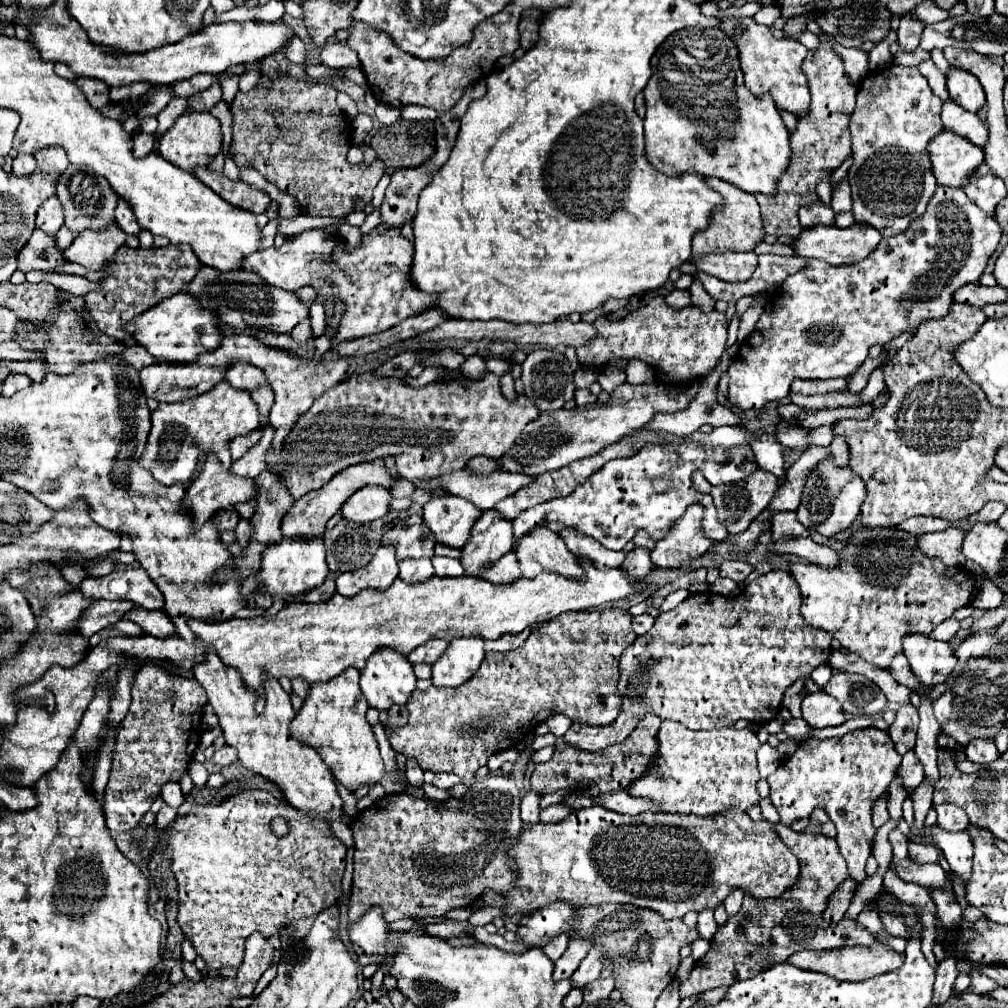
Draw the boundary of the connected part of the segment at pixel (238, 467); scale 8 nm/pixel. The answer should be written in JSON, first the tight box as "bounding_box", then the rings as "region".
{"bounding_box":[231,427,273,479],"region":[[[265,427],[261,441],[253,449],[249,449],[239,461],[233,461],[233,465],[231,465],[233,475],[255,479],[267,467],[265,465],[265,453],[271,447],[271,439],[273,439],[273,427]]]}

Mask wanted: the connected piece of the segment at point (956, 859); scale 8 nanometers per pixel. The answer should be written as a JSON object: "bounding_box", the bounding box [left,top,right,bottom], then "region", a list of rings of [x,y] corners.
{"bounding_box":[919,825,973,885],"region":[[[933,825],[933,827],[927,827],[927,837],[919,839],[919,843],[929,843],[931,839],[943,849],[943,855],[945,855],[953,875],[959,877],[963,881],[963,885],[967,885],[971,867],[973,867],[973,843],[971,843],[971,837],[967,835],[967,831],[949,833],[949,831],[943,831],[941,827]]]}

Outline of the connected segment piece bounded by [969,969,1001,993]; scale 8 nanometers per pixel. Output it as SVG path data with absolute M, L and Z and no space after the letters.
M975 969L969 971L969 977L971 977L971 983L969 983L971 991L977 991L977 993L985 993L987 991L989 993L993 989L1001 988L993 979L989 979L987 975L983 975L983 973L975 971Z

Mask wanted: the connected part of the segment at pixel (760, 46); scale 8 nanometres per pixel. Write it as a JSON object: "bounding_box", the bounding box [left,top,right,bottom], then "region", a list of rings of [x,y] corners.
{"bounding_box":[719,17,811,117],"region":[[[729,17],[729,19],[723,19],[719,27],[725,31],[725,35],[729,35],[737,43],[741,69],[745,73],[745,85],[757,99],[769,93],[779,109],[789,111],[795,117],[809,113],[811,97],[809,97],[807,77],[803,73],[803,61],[805,61],[807,49],[799,41],[775,39],[767,25],[755,23],[751,17],[743,17],[743,19]]]}

